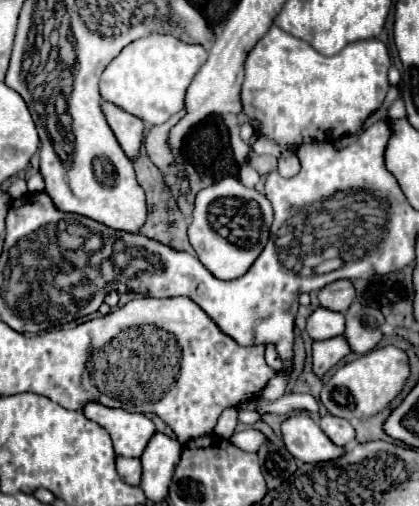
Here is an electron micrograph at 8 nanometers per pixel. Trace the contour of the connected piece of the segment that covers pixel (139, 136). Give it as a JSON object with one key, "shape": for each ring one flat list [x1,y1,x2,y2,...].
{"shape":[[103,102,103,114,127,158,135,160,143,142,143,120,127,114,125,110,109,102]]}

